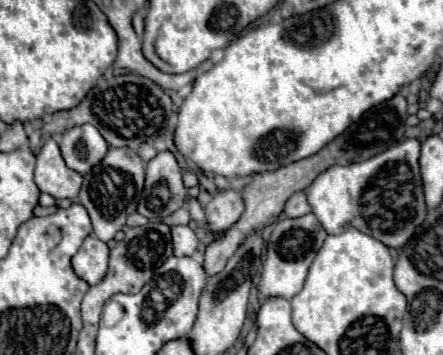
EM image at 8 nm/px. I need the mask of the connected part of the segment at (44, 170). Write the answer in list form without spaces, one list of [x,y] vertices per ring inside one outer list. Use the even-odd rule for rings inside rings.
[[[52,137],[46,139],[36,157],[34,179],[38,189],[50,193],[54,199],[74,199],[82,187],[82,175],[66,167]]]

